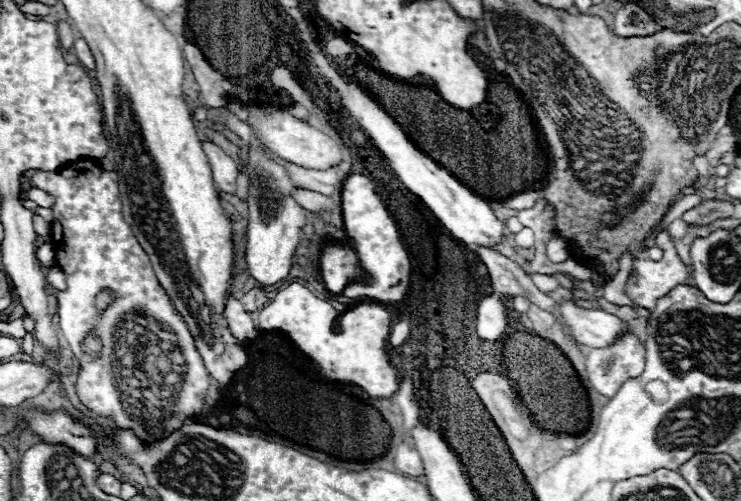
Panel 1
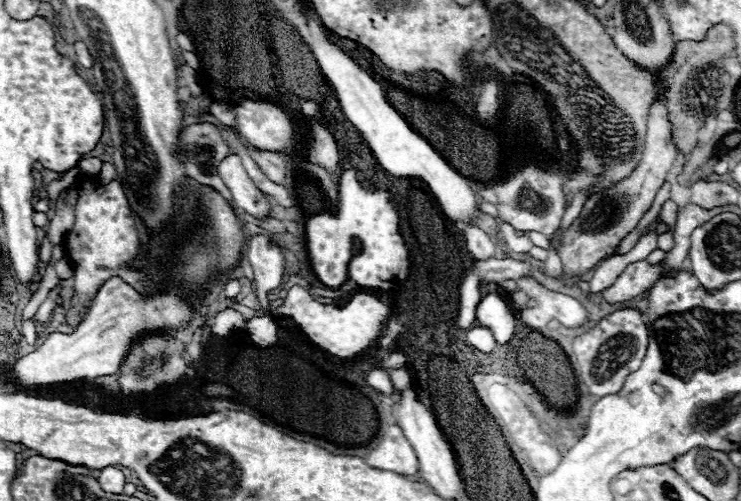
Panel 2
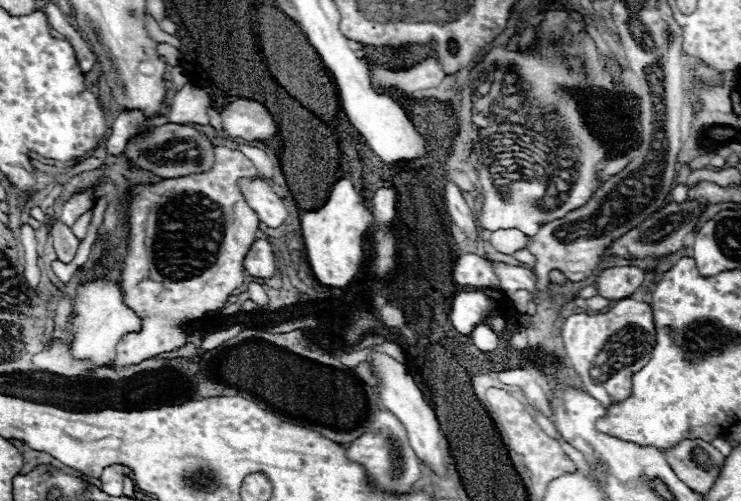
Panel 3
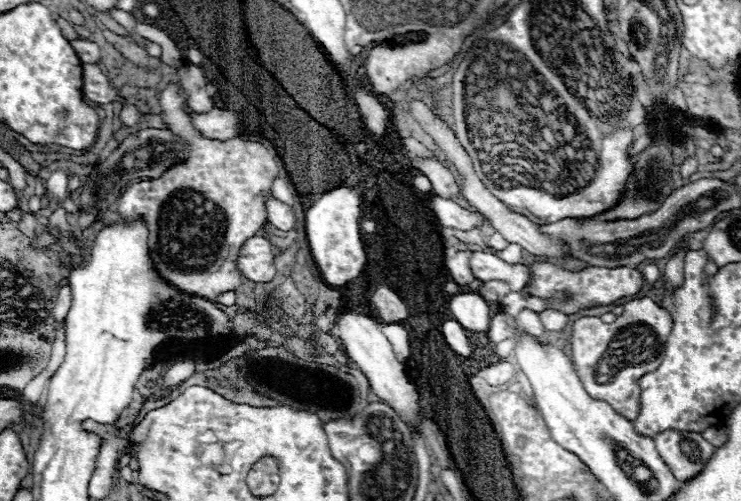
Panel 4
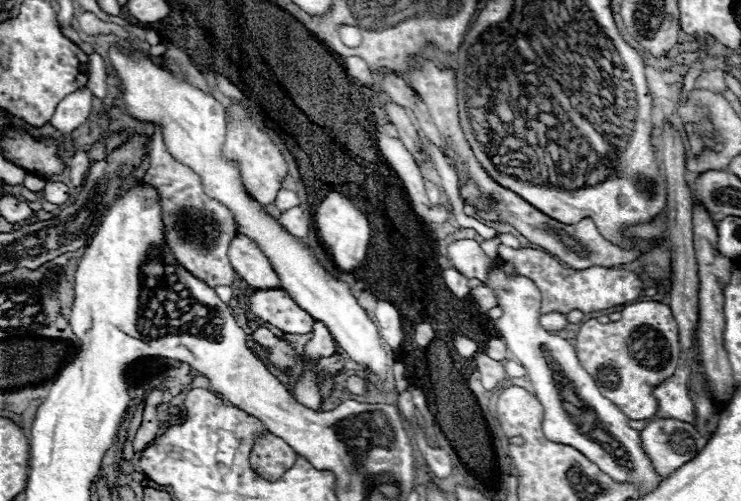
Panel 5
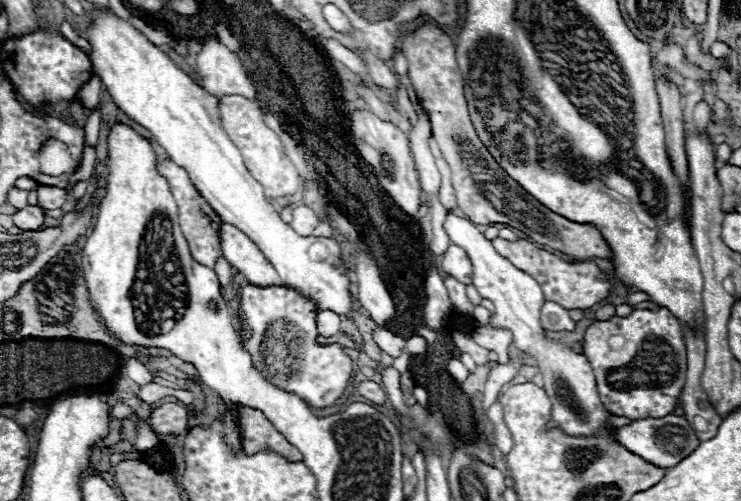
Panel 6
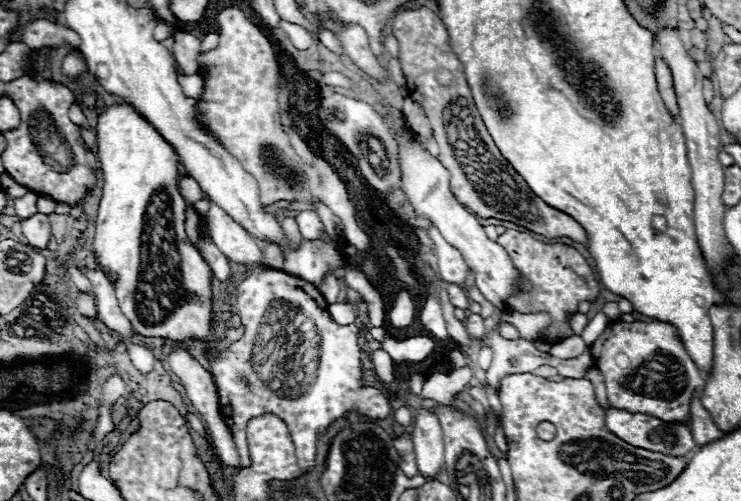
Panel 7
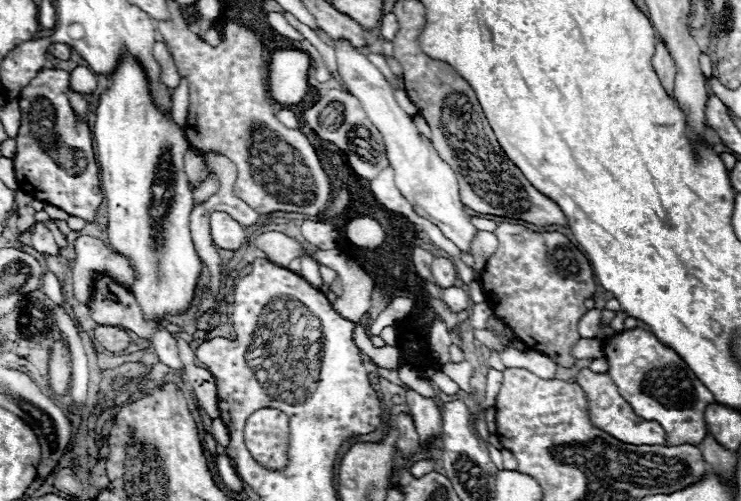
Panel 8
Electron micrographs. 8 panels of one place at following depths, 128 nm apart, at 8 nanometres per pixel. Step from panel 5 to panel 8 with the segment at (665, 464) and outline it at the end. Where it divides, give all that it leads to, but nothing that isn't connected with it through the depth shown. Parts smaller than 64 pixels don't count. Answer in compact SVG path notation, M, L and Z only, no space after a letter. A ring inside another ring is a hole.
M578 368L576 370L576 380L578 384L586 390L588 398L590 398L590 418L592 418L592 424L602 428L604 432L608 432L610 436L626 442L626 444L648 444L648 446L654 446L654 444L660 444L660 446L668 446L666 442L666 432L662 430L662 426L654 420L644 420L640 416L636 416L630 408L630 404L626 404L626 400L622 400L622 396L618 394L614 382L610 380L608 372L606 374L594 374L590 372L588 368Z

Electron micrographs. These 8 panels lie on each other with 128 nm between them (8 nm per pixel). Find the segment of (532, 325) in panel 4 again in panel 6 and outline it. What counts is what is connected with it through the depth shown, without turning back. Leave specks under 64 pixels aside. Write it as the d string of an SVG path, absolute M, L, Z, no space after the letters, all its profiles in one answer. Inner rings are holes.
M546 302L542 306L540 322L542 322L544 330L568 330L568 332L572 332L576 326L576 322L568 314L564 314L564 308L554 304L554 302Z

